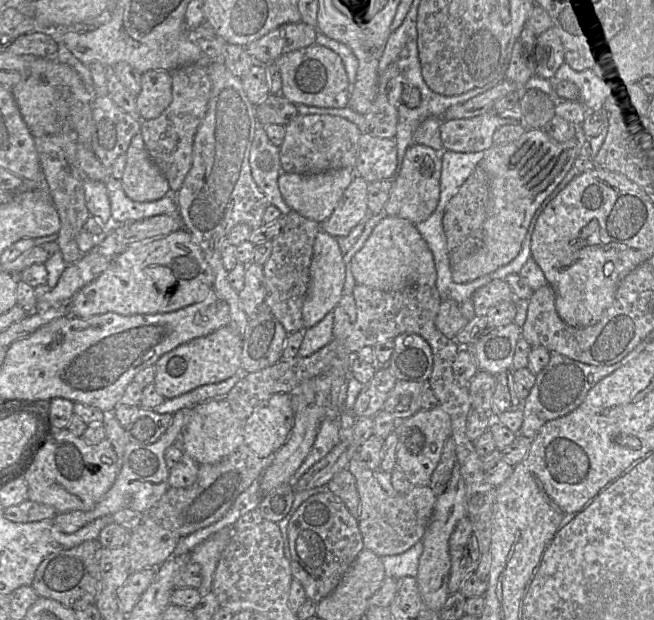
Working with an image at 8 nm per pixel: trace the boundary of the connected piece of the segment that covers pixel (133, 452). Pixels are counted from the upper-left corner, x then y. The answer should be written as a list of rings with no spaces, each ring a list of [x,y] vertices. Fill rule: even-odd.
[[[190,408],[178,410],[173,415],[173,420],[165,433],[152,444],[140,445],[128,443],[125,447],[121,470],[111,489],[92,510],[58,513],[54,517],[54,523],[57,529],[63,533],[71,534],[97,518],[104,516],[111,517],[122,509],[131,509],[146,513],[161,499],[169,488],[168,478],[170,469],[166,465],[165,451],[173,444],[179,444],[179,435],[190,415]]]

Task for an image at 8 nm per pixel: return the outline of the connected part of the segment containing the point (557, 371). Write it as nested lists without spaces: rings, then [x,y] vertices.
[[[550,352],[549,363],[538,373],[528,397],[522,402],[523,423],[520,434],[534,439],[547,422],[565,416],[576,409],[588,392],[603,378],[628,364],[631,359],[623,358],[610,366],[594,366],[572,360],[556,352]]]

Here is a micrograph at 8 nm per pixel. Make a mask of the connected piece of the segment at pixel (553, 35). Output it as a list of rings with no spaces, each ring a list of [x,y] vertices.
[[[551,27],[537,37],[542,50],[542,58],[535,69],[535,75],[550,79],[565,62],[561,39],[555,28]]]

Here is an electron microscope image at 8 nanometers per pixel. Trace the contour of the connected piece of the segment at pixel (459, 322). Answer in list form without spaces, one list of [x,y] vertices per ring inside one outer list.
[[[447,299],[442,301],[435,319],[437,329],[449,339],[455,339],[458,332],[476,316],[470,300],[458,302]]]

